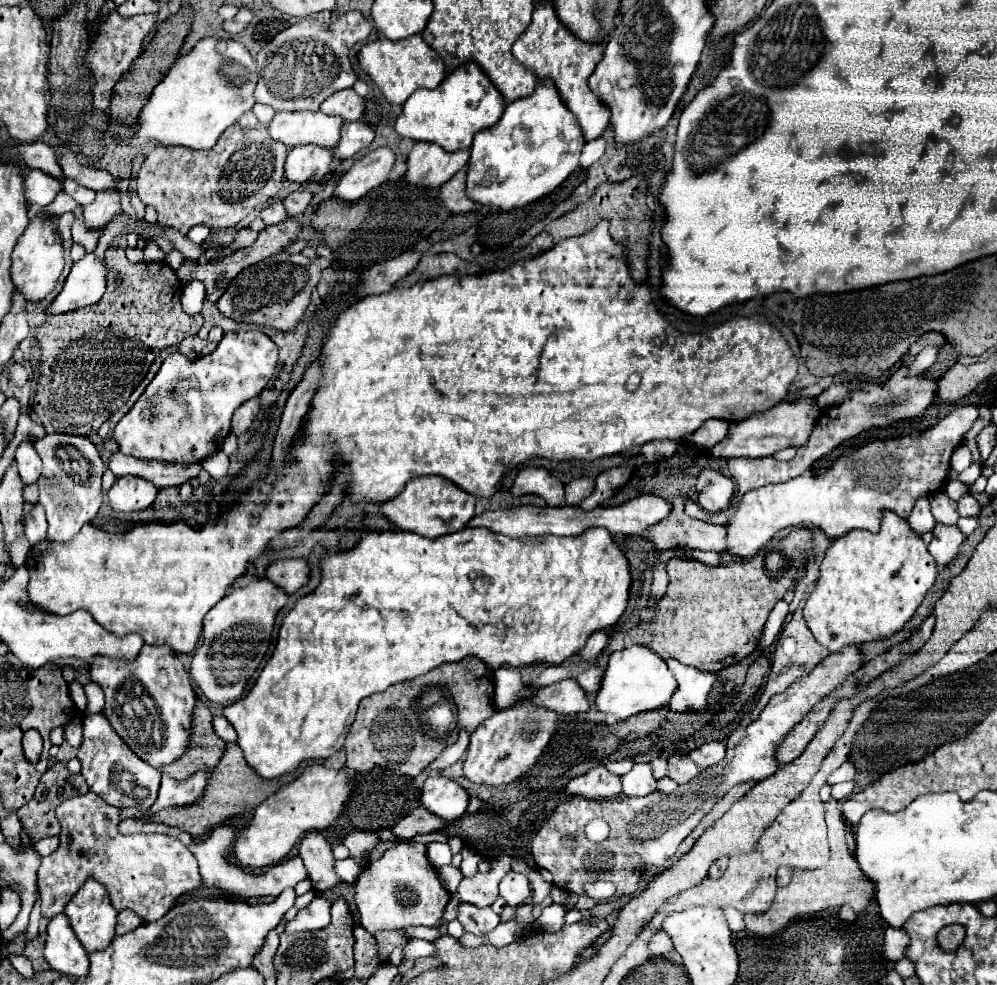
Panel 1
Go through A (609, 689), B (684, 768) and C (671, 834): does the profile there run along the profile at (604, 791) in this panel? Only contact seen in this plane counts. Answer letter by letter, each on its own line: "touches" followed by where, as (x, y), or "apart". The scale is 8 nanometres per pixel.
A: apart
B: apart
C: touches (595, 798)

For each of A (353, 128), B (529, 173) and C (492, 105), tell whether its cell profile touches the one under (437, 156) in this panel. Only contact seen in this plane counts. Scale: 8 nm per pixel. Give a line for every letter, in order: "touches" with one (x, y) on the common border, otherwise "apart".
A: apart
B: touches (469, 157)
C: touches (440, 146)

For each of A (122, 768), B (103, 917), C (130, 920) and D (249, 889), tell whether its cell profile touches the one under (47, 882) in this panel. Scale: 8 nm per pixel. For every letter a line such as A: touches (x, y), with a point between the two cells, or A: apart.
A: touches (103, 799)
B: touches (100, 884)
C: touches (132, 912)
D: touches (167, 835)

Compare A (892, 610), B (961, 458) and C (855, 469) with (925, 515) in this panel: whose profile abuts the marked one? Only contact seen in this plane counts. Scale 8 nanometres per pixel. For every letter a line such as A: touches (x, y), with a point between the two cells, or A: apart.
A: touches (911, 529)
B: apart
C: touches (915, 504)

